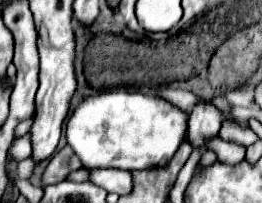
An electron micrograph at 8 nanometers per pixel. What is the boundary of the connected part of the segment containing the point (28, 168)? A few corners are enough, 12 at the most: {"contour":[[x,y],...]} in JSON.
{"contour":[[32,157],[18,165],[16,179],[30,179],[36,169]]}

